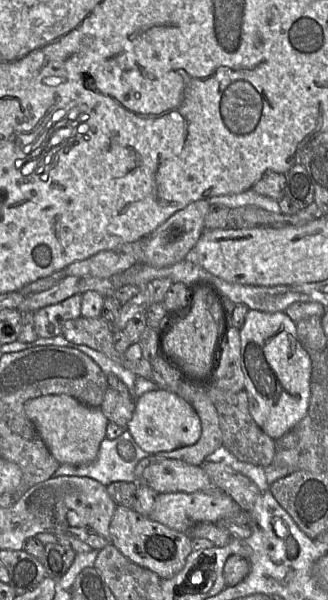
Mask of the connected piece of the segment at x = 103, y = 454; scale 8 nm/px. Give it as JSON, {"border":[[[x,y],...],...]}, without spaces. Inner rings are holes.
{"border":[[[130,431],[124,432],[115,439],[105,437],[100,443],[97,458],[88,464],[70,465],[61,464],[54,472],[53,477],[77,476],[89,477],[107,486],[115,481],[137,482],[135,468],[140,460],[151,454],[144,451],[135,441]],[[129,441],[135,449],[132,459],[124,459],[118,452],[118,444]]]}

